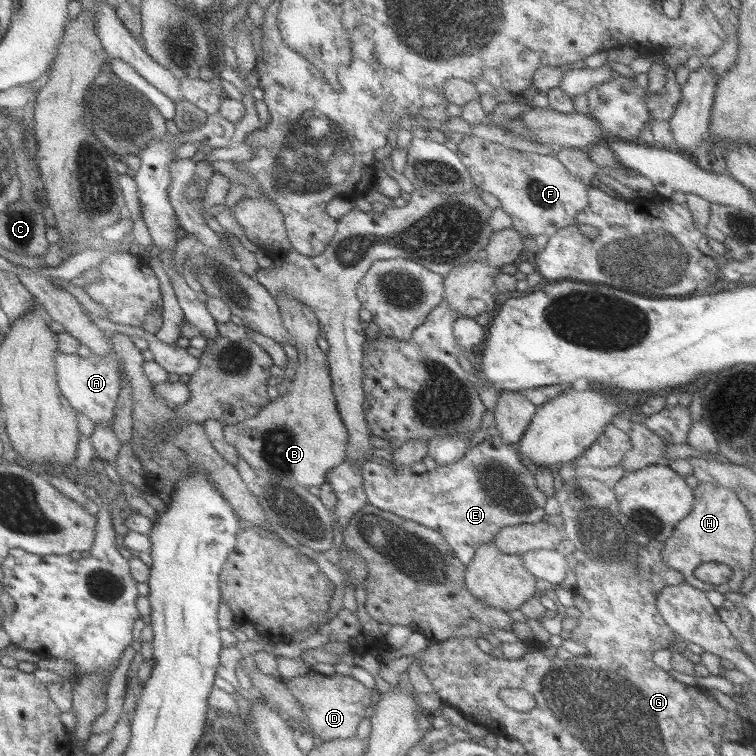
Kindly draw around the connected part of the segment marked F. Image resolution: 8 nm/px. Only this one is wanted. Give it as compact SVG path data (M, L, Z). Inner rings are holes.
M465 133L456 144L455 154L467 169L472 184L478 186L481 193L487 192L497 198L499 208L510 219L510 228L517 231L517 235L521 238L533 238L537 235L545 235L549 238L553 232L573 225L577 213L582 212L587 206L586 194L590 186L585 184L583 179L573 176L552 153L542 155L534 152L519 152Z

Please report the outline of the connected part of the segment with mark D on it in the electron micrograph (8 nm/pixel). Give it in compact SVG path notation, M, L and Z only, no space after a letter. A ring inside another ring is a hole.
M310 671L295 675L283 683L287 692L301 704L302 714L305 716L303 723L284 720L287 726L298 734L310 734L313 740L319 742L354 737L358 724L364 718L365 707L373 705L376 698L374 690L365 688L351 676L341 674L327 676Z

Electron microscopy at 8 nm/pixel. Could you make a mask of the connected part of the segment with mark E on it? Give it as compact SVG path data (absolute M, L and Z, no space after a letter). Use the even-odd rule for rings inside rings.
M492 436L466 449L451 464L437 465L435 469L423 473L413 473L407 466L394 466L391 469L365 460L359 469L366 504L397 515L399 518L416 522L419 526L436 530L457 560L466 565L471 560L474 550L480 544L492 542L499 529L521 523L531 524L539 521L544 514L545 495L538 489L536 480L528 468L521 464L515 453L509 451L507 445L509 444L503 444L498 436Z

